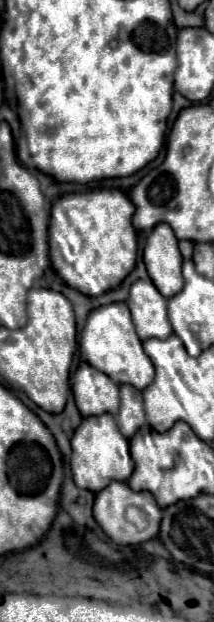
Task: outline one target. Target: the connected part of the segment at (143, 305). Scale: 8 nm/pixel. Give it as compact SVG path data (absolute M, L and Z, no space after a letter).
M135 281L126 301L137 335L141 341L169 337L171 325L167 319L167 299L149 281Z

